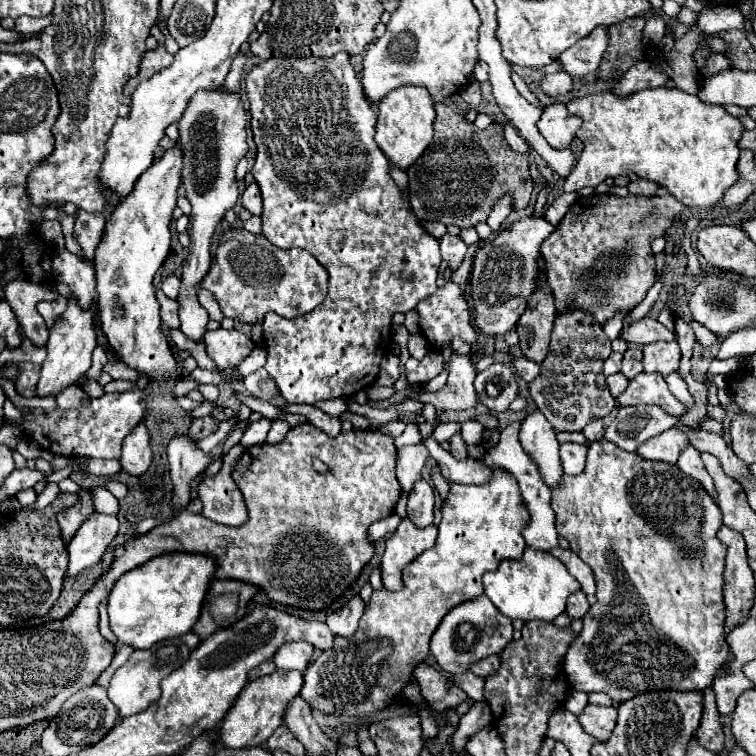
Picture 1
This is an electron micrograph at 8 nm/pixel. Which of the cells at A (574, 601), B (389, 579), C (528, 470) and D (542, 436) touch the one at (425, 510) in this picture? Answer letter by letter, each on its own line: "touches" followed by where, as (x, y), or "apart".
A: apart
B: touches (417, 525)
C: apart
D: apart

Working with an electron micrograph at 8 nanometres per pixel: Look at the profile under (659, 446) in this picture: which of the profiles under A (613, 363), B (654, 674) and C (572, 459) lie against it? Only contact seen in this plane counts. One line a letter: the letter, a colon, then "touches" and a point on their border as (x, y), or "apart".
A: apart
B: touches (653, 460)
C: apart

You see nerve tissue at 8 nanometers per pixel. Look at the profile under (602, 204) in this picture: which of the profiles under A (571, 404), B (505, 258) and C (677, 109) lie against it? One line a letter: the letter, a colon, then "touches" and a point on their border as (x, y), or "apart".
A: touches (570, 311)
B: touches (540, 249)
C: touches (678, 200)

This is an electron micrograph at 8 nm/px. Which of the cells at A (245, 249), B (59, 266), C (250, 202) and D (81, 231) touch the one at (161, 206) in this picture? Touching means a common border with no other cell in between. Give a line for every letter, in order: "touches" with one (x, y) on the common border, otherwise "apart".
A: apart
B: touches (94, 283)
C: apart
D: touches (100, 239)

